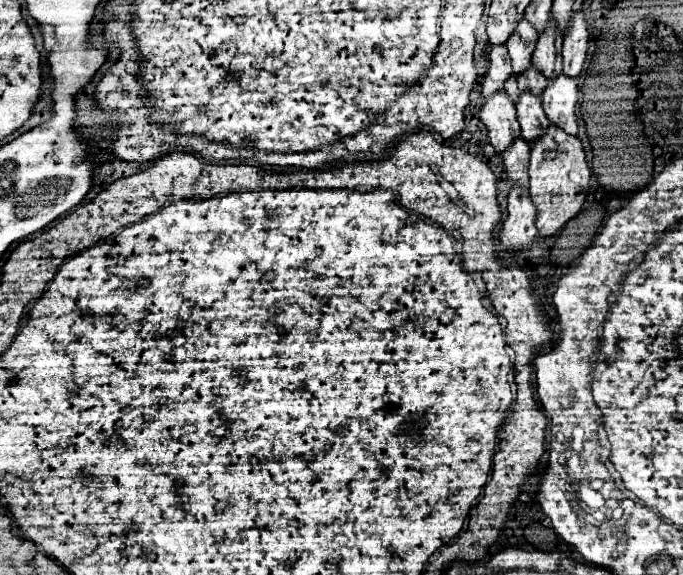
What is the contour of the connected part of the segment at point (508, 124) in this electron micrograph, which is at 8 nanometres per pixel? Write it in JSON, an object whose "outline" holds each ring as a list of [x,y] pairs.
{"outline":[[[506,90],[494,92],[480,110],[480,120],[488,128],[490,144],[502,152],[520,134],[520,124],[516,120],[514,102],[506,94]]]}

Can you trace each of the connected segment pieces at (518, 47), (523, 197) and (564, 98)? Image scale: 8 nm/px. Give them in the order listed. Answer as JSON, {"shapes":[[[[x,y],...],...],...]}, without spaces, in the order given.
{"shapes":[[[[522,18],[522,20],[518,22],[516,30],[512,32],[512,36],[510,36],[508,42],[506,42],[510,60],[512,60],[512,70],[514,70],[514,72],[524,70],[526,66],[530,66],[530,58],[532,58],[536,40],[538,40],[536,28],[534,28],[526,18]]],[[[514,182],[508,194],[508,218],[502,224],[500,242],[504,250],[530,248],[532,240],[538,236],[536,228],[536,208],[528,194],[528,188]]],[[[564,74],[550,78],[540,98],[548,120],[552,120],[556,126],[562,126],[562,130],[566,130],[568,134],[578,134],[574,112],[578,100],[576,78],[568,78]]]]}

